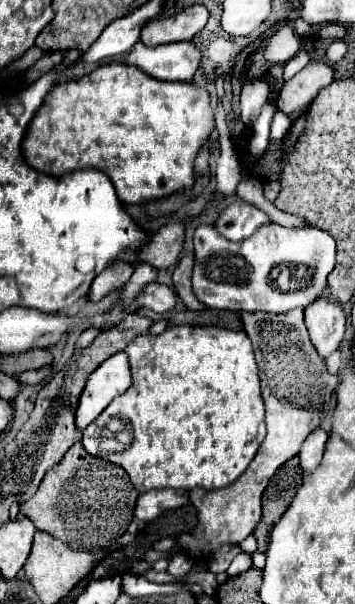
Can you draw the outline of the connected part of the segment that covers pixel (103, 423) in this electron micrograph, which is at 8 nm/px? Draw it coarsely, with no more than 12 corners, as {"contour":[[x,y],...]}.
{"contour":[[244,331],[126,349],[132,385],[82,435],[140,493],[224,489],[264,401]]}

